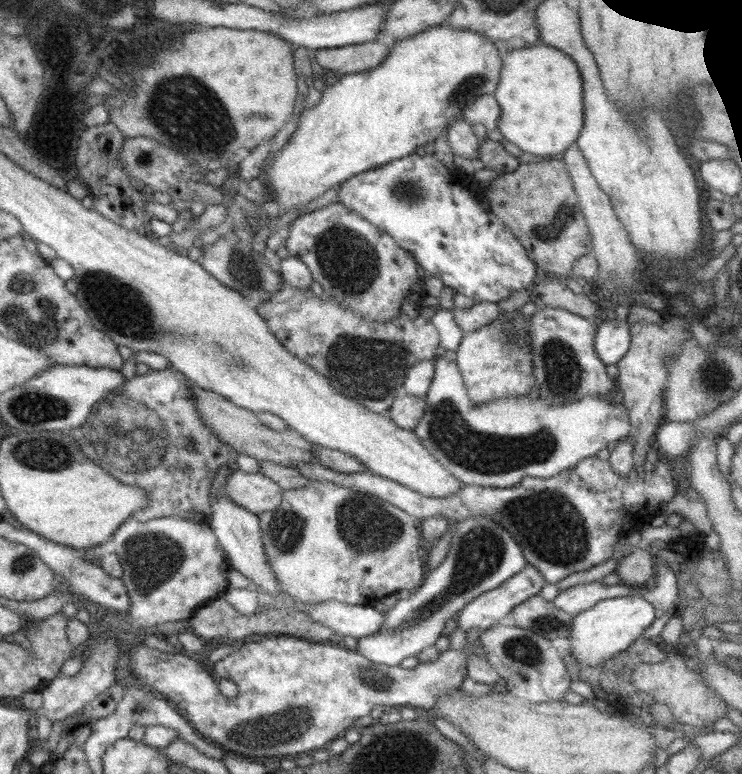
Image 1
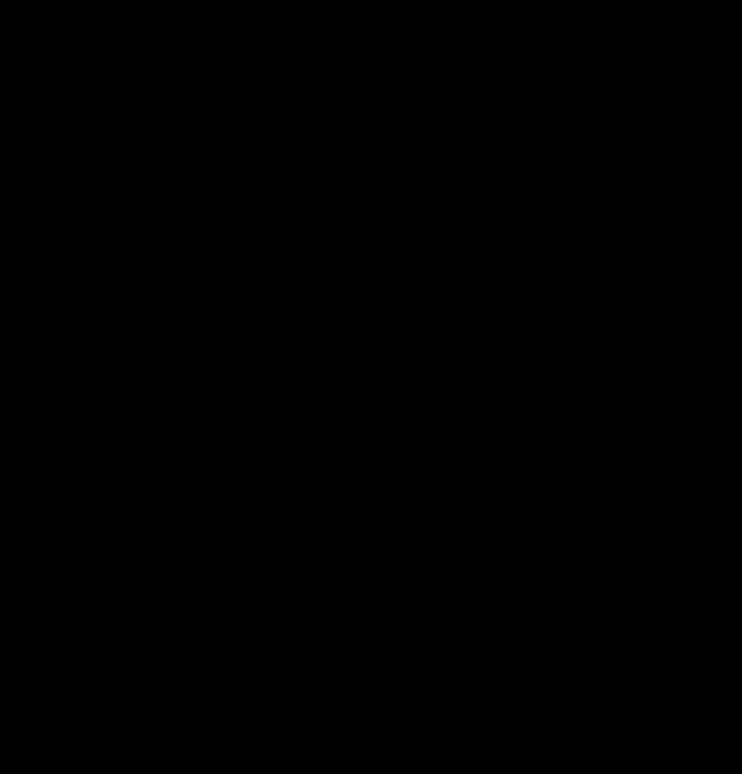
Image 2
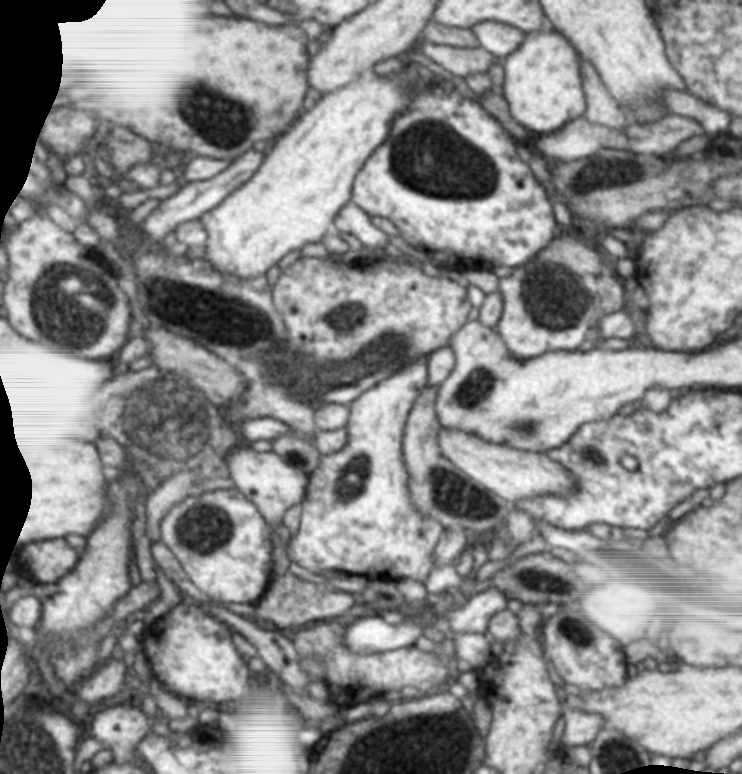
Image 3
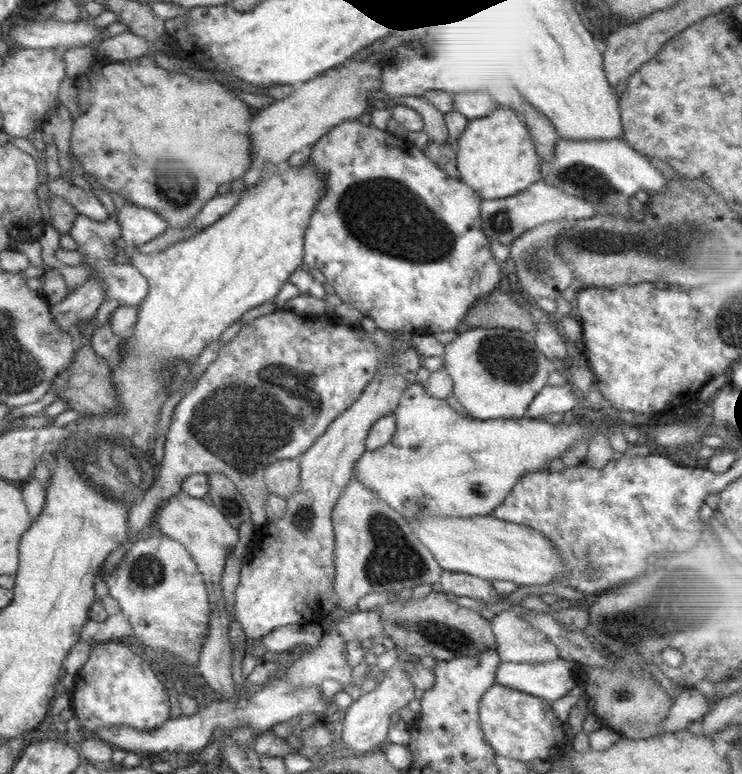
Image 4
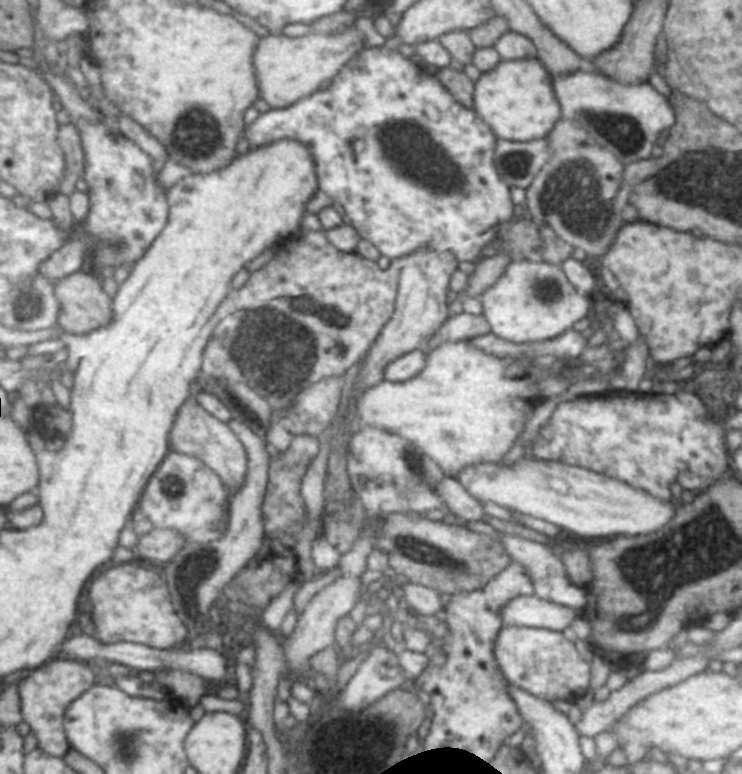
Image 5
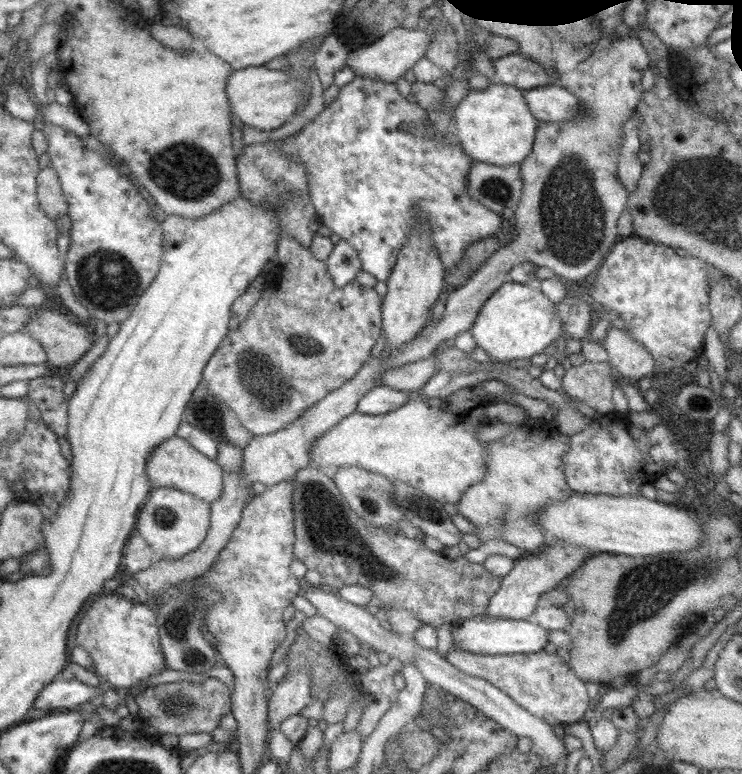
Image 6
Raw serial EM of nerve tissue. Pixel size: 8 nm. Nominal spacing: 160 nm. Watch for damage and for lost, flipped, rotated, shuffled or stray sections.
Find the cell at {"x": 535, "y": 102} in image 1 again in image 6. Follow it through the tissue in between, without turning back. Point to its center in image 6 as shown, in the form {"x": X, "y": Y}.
{"x": 493, "y": 126}

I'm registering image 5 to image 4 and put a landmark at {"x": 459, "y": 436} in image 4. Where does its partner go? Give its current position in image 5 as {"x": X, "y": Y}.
{"x": 489, "y": 371}

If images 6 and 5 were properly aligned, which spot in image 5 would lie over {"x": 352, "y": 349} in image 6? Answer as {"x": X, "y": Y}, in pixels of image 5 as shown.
{"x": 368, "y": 317}

